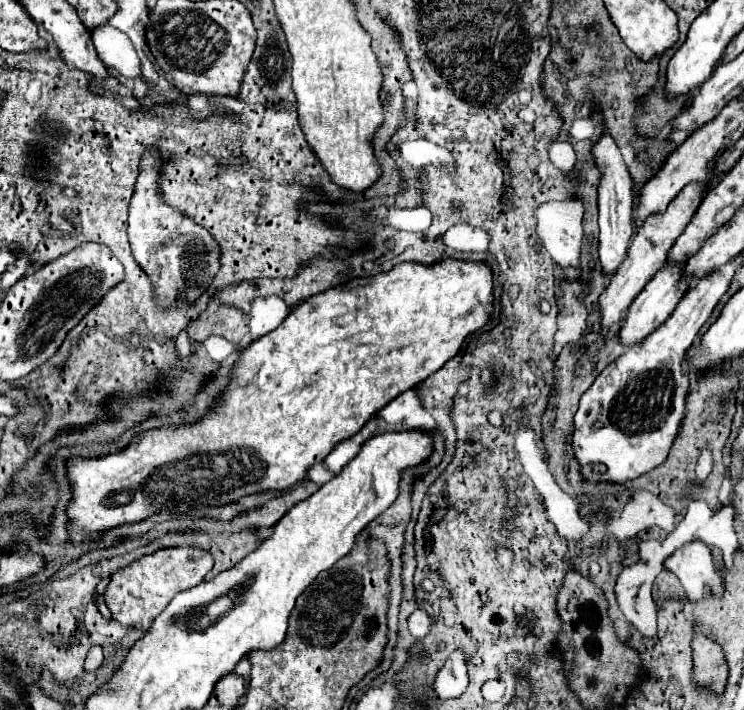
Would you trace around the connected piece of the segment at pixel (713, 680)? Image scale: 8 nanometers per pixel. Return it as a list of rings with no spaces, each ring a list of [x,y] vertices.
[[[704,636],[694,638],[694,678],[700,686],[722,694],[726,682],[726,660],[720,646]]]

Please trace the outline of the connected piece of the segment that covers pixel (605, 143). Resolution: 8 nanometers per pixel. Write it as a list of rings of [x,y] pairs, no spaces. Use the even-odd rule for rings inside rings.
[[[604,128],[600,138],[592,144],[592,156],[596,162],[596,168],[600,170],[600,184],[598,184],[598,210],[600,210],[600,264],[602,274],[614,276],[622,262],[628,256],[628,244],[634,234],[632,228],[632,204],[634,204],[634,190],[632,190],[632,178],[624,164],[624,158],[610,136],[610,132]]]

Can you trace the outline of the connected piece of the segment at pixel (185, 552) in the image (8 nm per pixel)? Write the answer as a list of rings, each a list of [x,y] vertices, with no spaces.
[[[182,546],[158,550],[150,556],[132,562],[126,570],[120,570],[116,572],[116,576],[110,578],[110,584],[104,594],[106,606],[110,608],[112,618],[122,622],[124,626],[142,626],[142,630],[148,630],[150,622],[168,606],[168,602],[178,592],[200,584],[212,570],[212,566],[214,558],[198,548]]]

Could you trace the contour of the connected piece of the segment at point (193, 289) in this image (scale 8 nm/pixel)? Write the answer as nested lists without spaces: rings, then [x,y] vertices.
[[[150,148],[140,164],[140,176],[136,182],[134,196],[130,200],[130,216],[128,216],[128,240],[132,248],[134,260],[148,272],[154,294],[162,306],[174,302],[178,292],[186,294],[192,302],[196,300],[212,282],[218,270],[218,246],[212,242],[212,236],[206,234],[202,226],[184,218],[178,210],[166,206],[160,198],[160,188],[156,184],[160,172],[160,156],[154,148]]]

